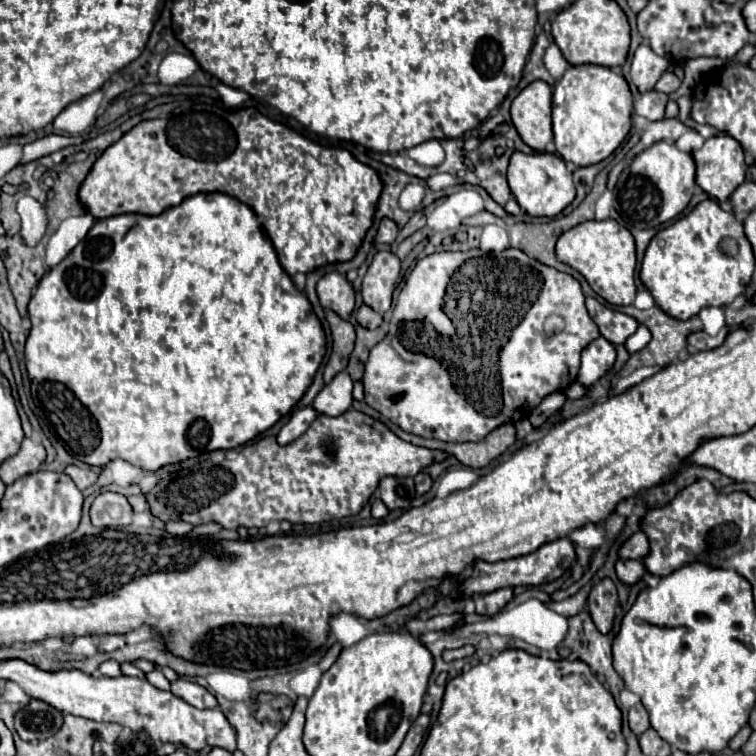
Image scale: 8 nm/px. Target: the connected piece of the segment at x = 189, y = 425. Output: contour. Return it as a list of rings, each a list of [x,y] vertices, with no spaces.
[[[221,192],[187,196],[181,204],[159,216],[119,214],[97,220],[71,254],[41,278],[37,292],[29,302],[29,318],[31,330],[25,344],[25,360],[31,390],[37,392],[37,398],[45,406],[45,414],[65,450],[91,466],[105,466],[109,460],[121,458],[143,470],[159,470],[165,464],[177,464],[195,458],[201,452],[237,448],[269,430],[279,418],[293,410],[325,356],[323,326],[305,292],[297,290],[291,276],[281,268],[275,248],[257,220],[257,214],[247,204]]]

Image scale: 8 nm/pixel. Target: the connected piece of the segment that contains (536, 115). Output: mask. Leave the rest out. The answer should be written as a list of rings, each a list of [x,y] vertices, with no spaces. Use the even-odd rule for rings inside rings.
[[[535,80],[523,88],[511,104],[511,120],[519,136],[537,152],[543,152],[553,140],[551,94],[553,90],[547,82]]]

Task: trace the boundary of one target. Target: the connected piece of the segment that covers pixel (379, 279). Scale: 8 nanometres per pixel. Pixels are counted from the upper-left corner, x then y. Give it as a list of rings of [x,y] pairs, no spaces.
[[[377,252],[363,278],[361,296],[367,306],[383,314],[391,308],[391,296],[399,278],[399,258],[393,252]]]

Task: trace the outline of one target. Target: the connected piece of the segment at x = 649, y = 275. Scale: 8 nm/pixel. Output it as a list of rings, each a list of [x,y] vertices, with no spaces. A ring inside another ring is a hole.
[[[707,198],[699,202],[689,214],[659,230],[651,238],[645,250],[639,278],[663,312],[671,314],[673,318],[687,320],[705,306],[731,304],[747,290],[753,270],[755,258],[751,244],[745,238],[743,224],[731,212],[721,210],[715,200]],[[727,236],[739,242],[739,252],[735,256],[727,256],[719,250],[719,242]]]

